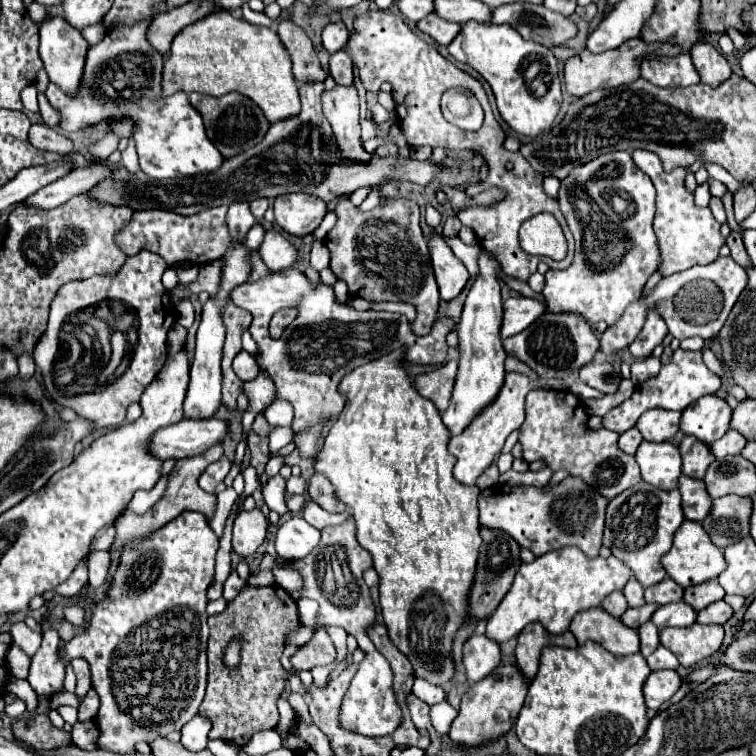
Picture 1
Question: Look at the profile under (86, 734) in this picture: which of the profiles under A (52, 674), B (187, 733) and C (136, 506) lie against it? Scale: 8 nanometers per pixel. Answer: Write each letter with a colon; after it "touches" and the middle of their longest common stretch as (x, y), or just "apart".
A: apart
B: apart
C: apart

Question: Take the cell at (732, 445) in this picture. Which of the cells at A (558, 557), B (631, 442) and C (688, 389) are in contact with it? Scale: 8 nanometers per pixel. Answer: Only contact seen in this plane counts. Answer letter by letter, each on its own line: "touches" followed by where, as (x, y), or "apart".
A: apart
B: apart
C: apart

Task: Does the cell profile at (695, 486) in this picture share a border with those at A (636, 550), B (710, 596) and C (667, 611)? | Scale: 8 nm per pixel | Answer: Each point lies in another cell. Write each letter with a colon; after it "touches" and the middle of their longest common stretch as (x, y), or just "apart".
A: touches (680, 503)
B: apart
C: apart

